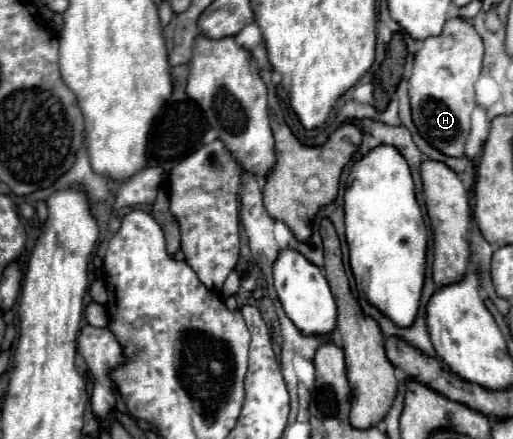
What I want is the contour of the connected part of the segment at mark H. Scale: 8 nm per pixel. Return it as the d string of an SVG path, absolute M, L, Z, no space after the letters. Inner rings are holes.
M455 16L445 22L443 32L435 38L427 38L421 50L415 54L413 74L409 78L409 98L413 124L433 148L451 158L465 154L465 142L471 130L471 112L475 104L475 82L481 74L483 42L475 28Z

